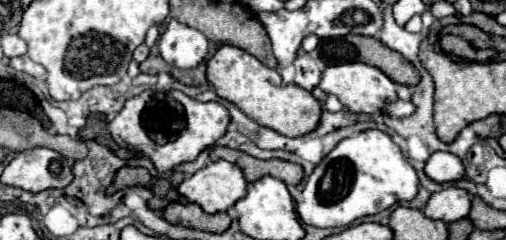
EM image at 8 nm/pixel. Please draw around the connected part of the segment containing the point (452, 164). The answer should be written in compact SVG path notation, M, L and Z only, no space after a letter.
M433 152L425 164L425 174L433 182L455 182L465 176L465 168L459 156L451 152Z

